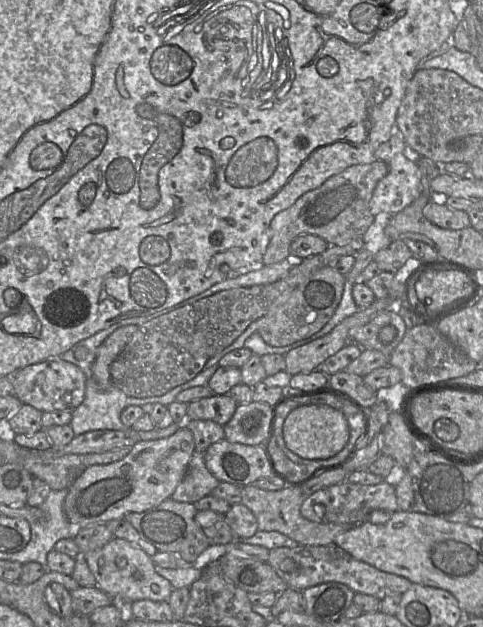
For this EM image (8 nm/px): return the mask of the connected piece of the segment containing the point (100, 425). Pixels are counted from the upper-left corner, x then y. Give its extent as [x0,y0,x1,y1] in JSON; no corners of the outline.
[60,237,363,436]

